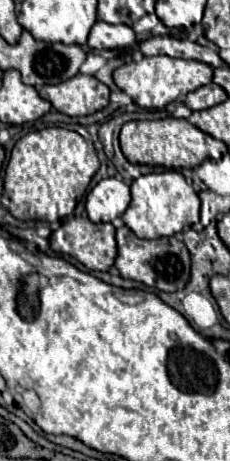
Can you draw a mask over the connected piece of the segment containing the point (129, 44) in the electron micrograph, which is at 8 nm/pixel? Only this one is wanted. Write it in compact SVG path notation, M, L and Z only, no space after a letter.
M98 20L88 38L88 46L94 50L130 50L134 48L136 34L126 24L108 24L104 20Z

